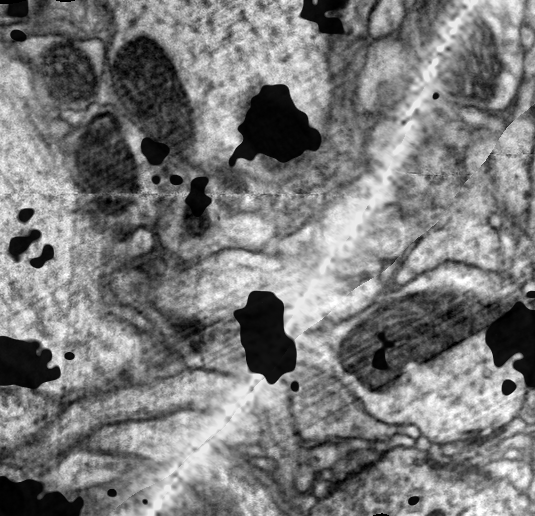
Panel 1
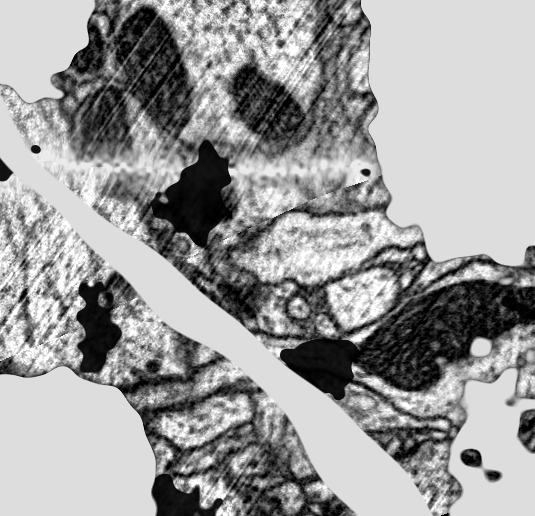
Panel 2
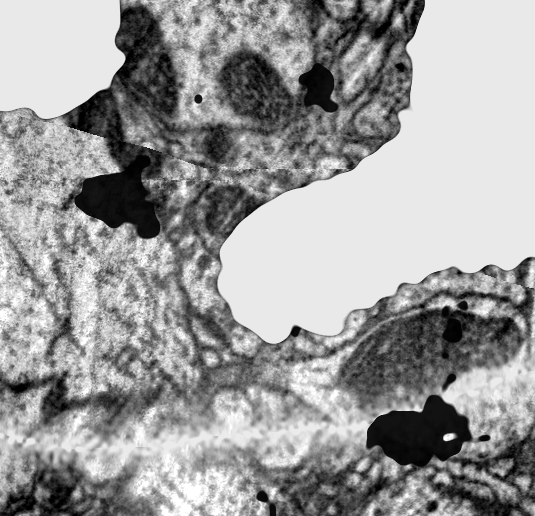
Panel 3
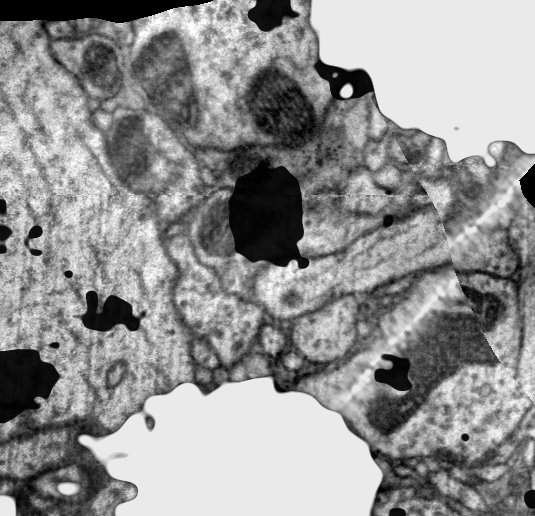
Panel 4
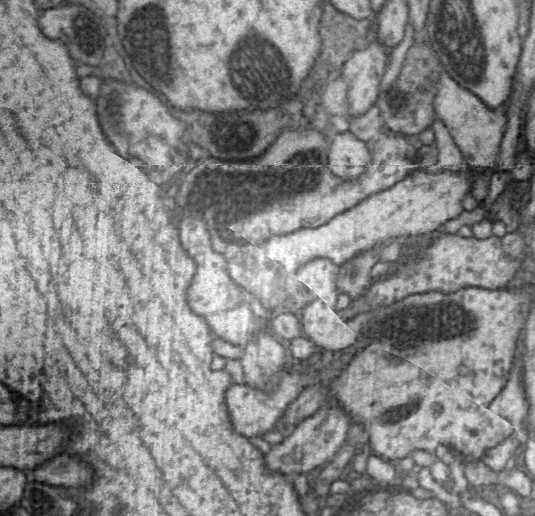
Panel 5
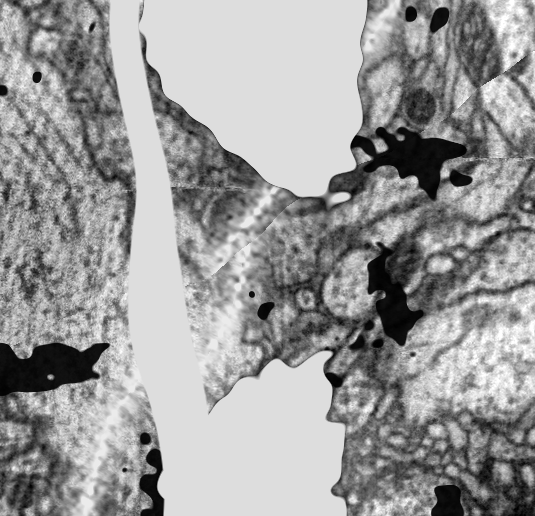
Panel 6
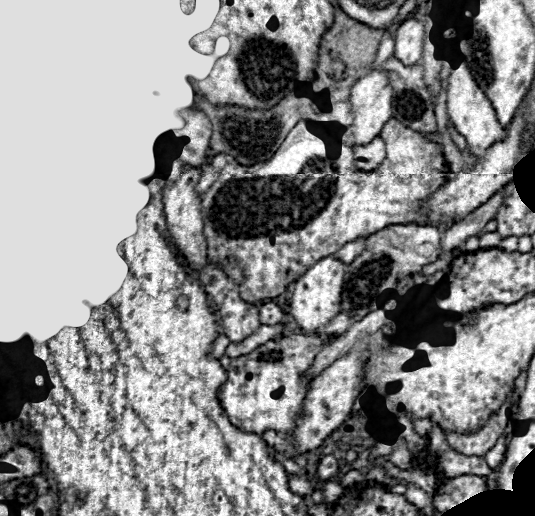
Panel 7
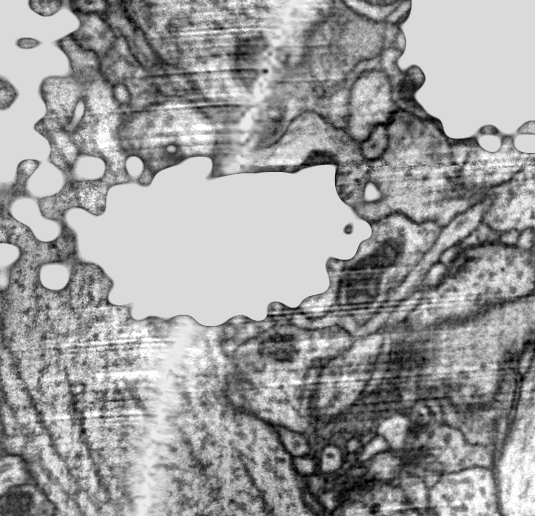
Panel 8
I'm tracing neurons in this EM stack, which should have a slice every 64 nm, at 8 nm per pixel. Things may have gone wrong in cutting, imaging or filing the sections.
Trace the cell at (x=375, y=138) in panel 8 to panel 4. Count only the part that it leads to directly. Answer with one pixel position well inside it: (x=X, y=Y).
(x=362, y=197)

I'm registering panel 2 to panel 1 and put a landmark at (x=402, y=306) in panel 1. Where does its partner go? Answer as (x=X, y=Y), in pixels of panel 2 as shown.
(x=427, y=305)

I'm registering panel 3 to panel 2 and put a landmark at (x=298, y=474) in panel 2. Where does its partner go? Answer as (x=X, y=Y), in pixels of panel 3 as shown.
(x=319, y=463)

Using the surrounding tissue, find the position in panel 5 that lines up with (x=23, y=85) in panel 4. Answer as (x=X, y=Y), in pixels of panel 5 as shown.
(x=6, y=55)

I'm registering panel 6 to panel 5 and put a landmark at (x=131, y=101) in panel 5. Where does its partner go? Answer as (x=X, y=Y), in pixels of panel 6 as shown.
(x=115, y=126)

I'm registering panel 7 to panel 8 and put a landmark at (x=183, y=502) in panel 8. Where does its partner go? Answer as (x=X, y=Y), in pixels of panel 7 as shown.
(x=182, y=511)

